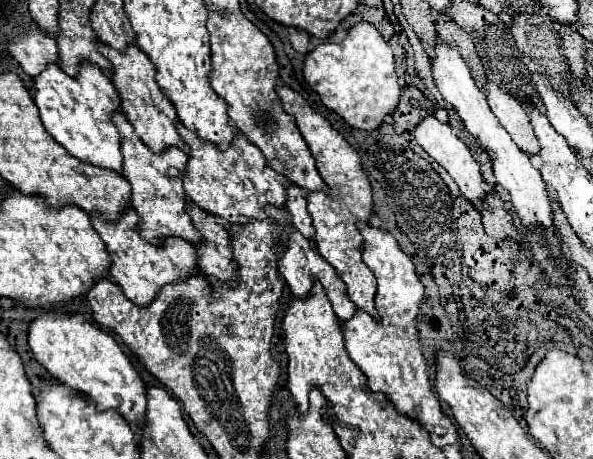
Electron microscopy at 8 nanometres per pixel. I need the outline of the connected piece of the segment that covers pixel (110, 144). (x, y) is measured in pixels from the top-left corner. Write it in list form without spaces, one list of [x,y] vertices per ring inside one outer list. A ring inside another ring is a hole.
[[[83,61],[79,73],[69,77],[57,63],[49,63],[33,77],[33,101],[39,107],[41,121],[51,137],[55,137],[73,157],[99,167],[121,171],[121,135],[111,123],[111,113],[119,109],[119,93],[111,79],[91,61]]]

